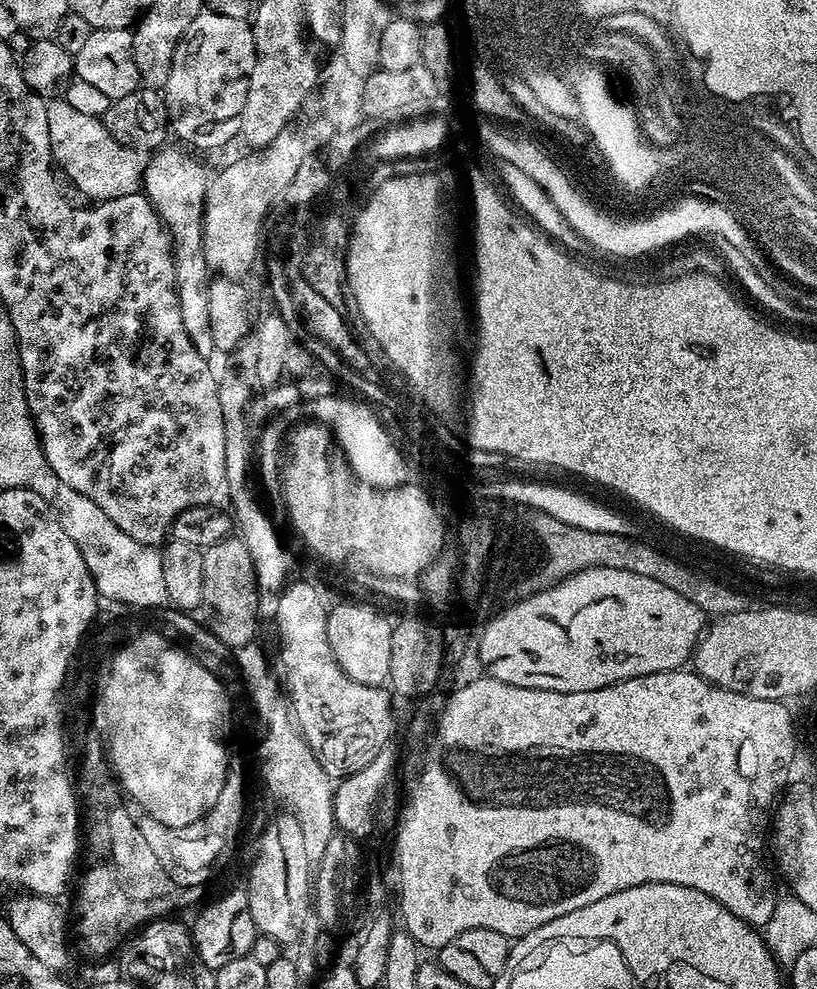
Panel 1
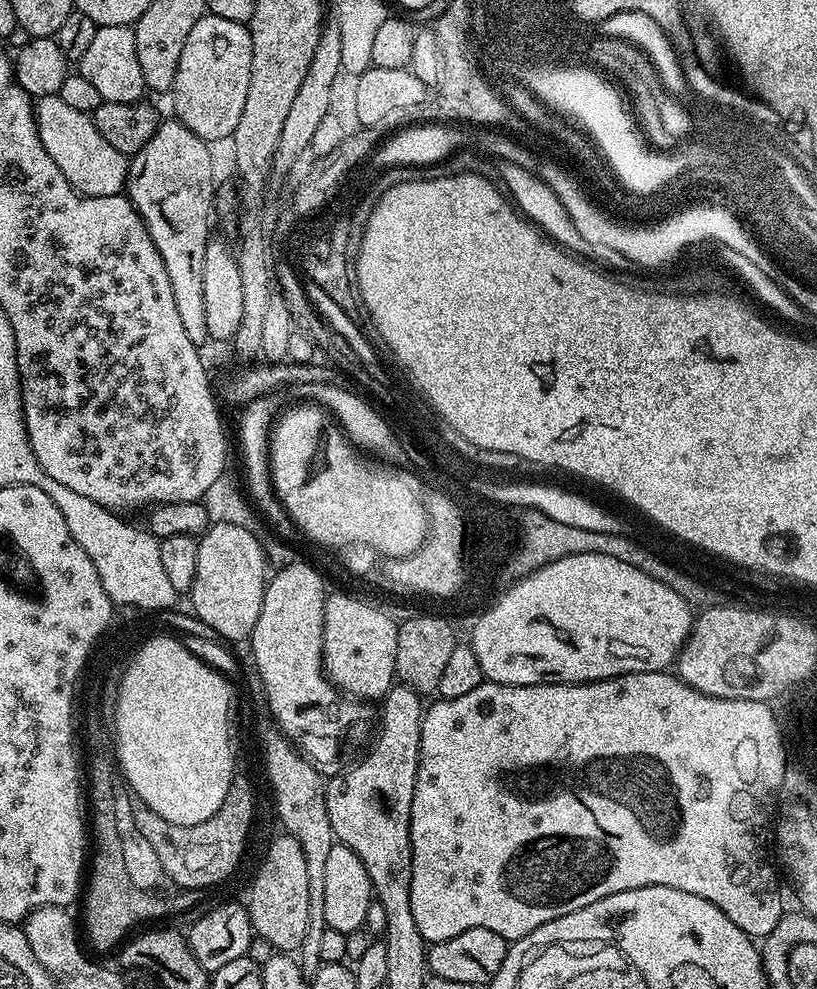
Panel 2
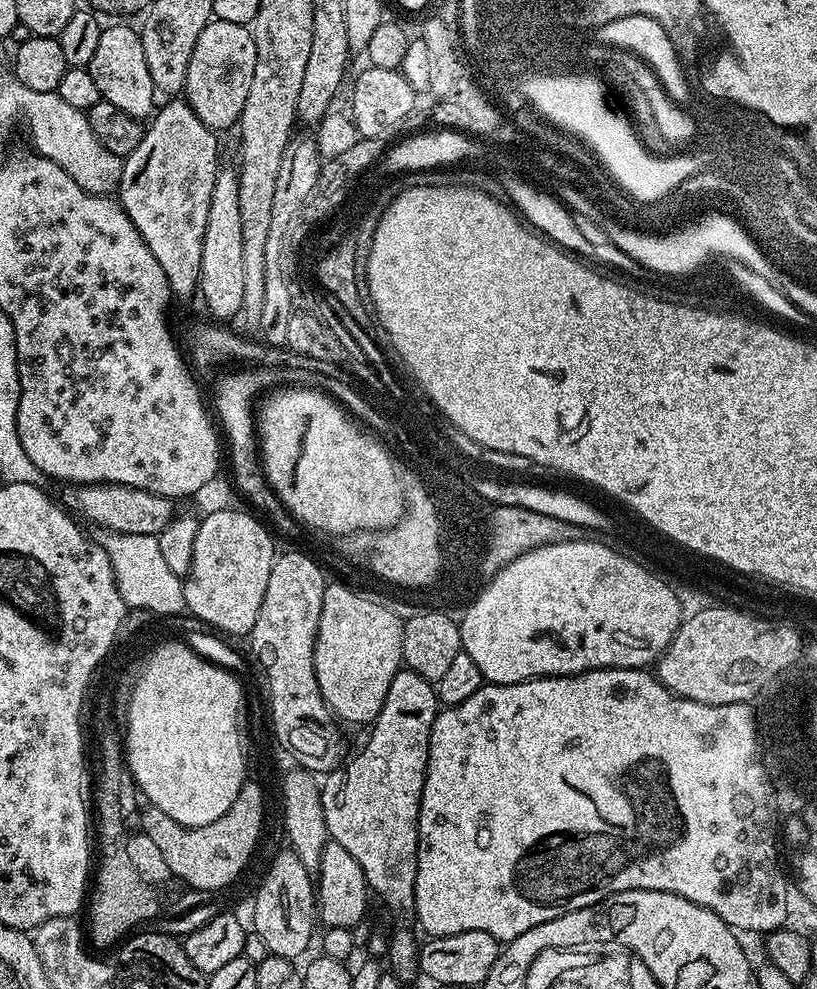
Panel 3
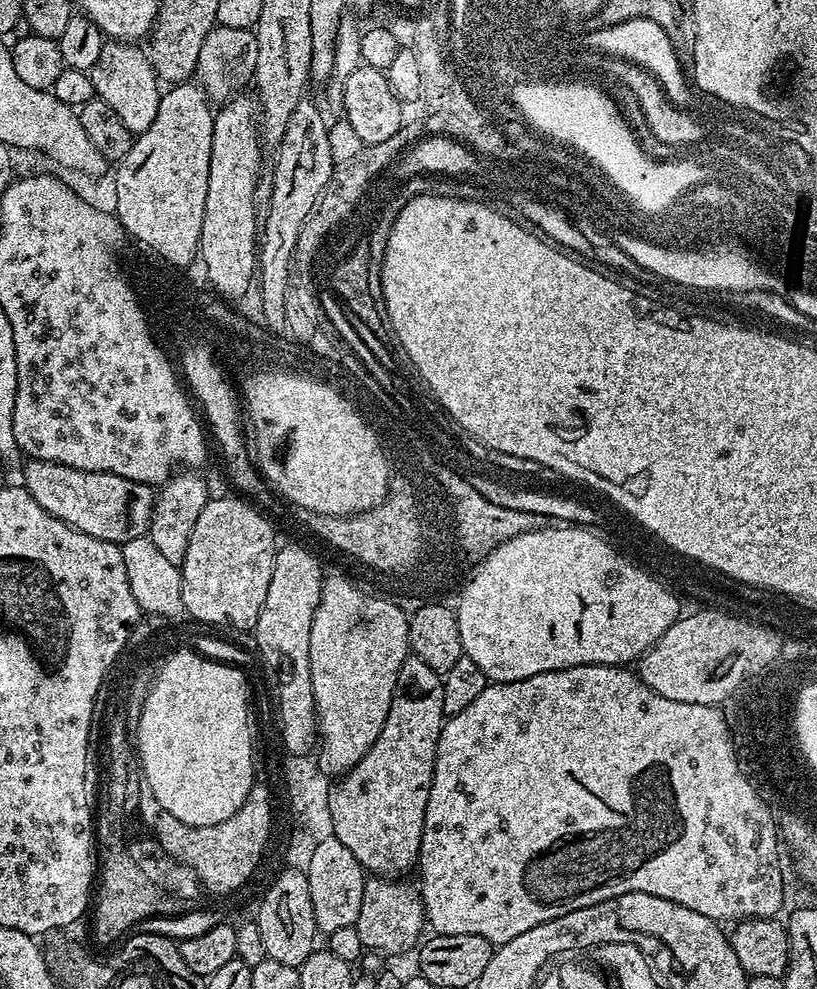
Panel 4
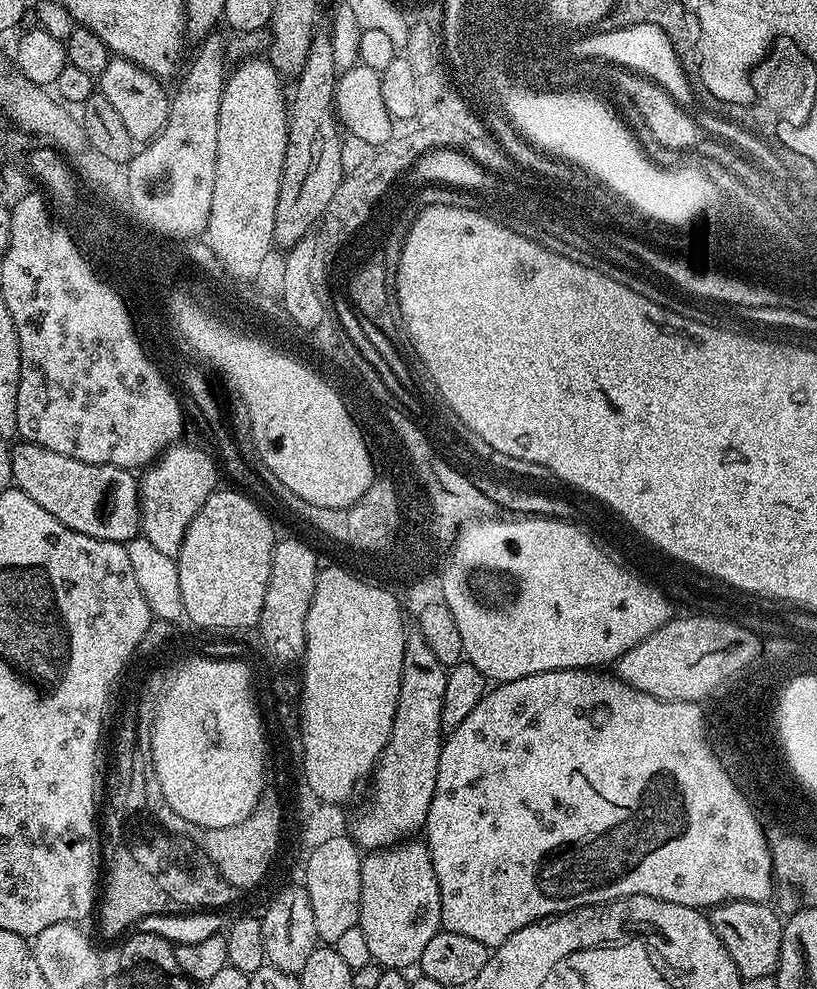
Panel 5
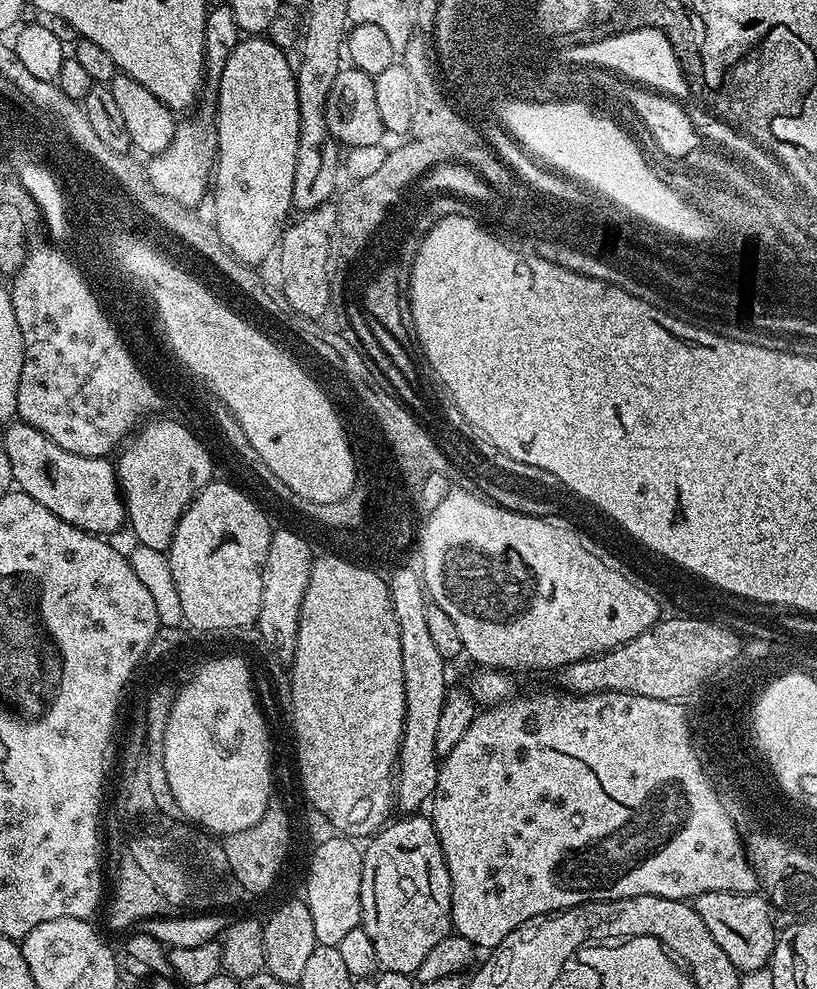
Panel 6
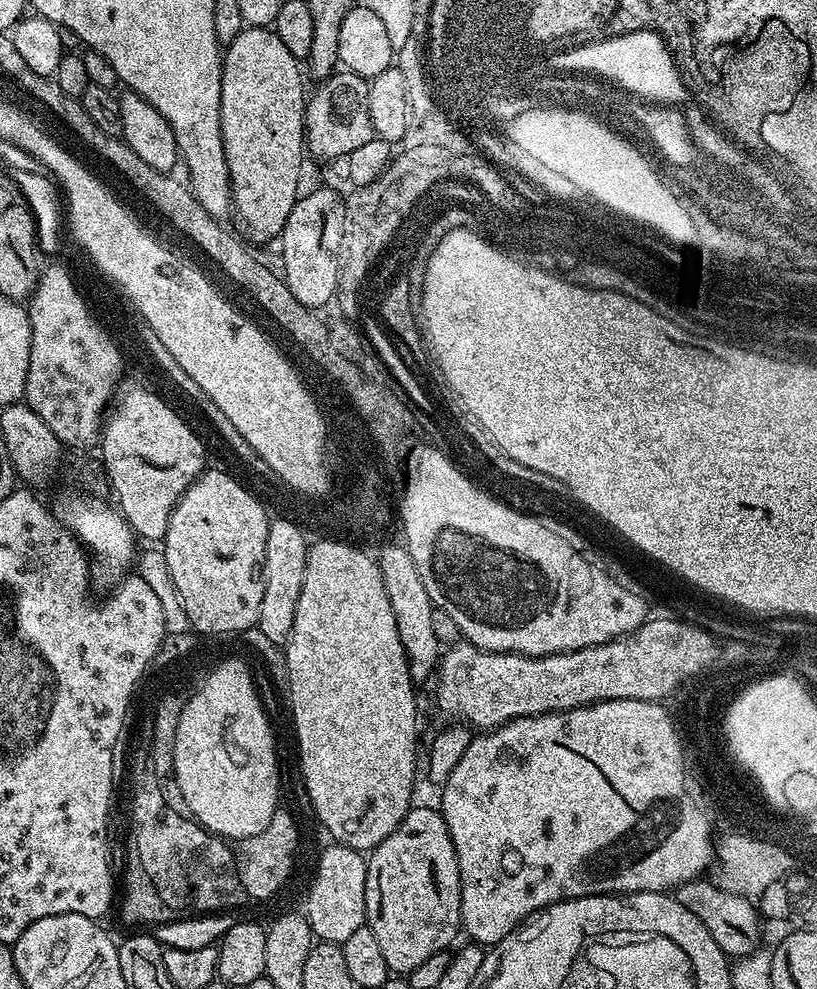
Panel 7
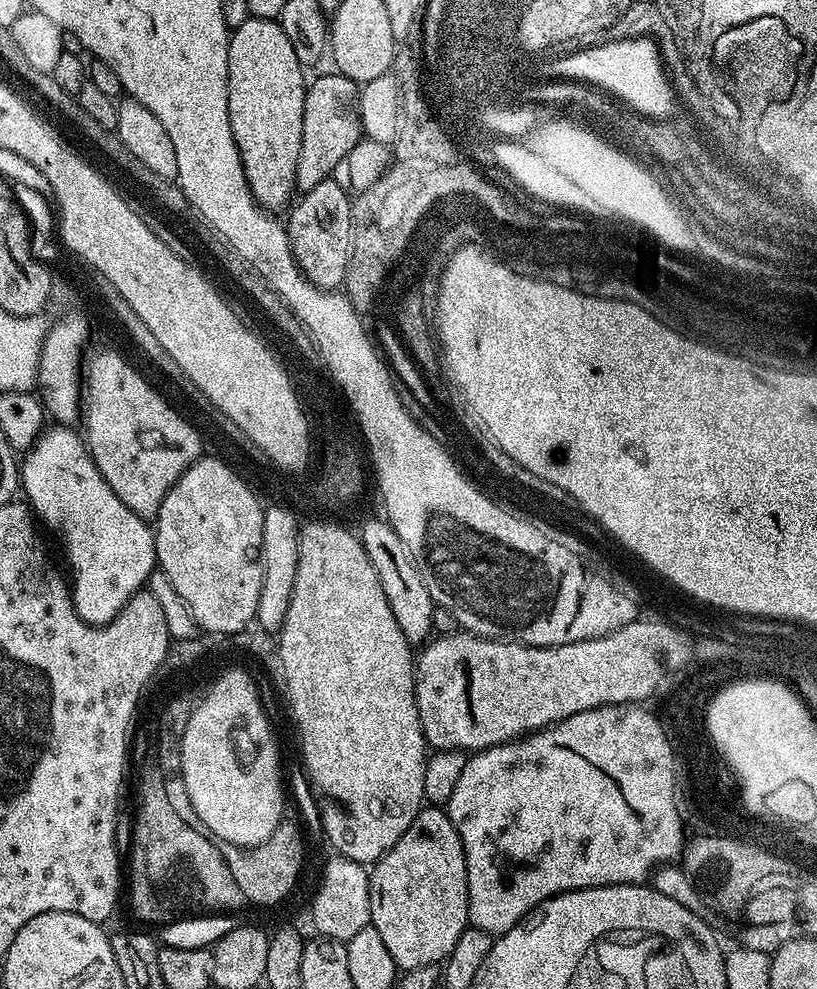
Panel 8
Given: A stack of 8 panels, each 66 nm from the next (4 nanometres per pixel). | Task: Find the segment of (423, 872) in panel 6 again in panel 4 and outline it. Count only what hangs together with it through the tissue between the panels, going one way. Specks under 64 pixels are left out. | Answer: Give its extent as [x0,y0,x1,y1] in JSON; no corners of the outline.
[354,876,426,956]

